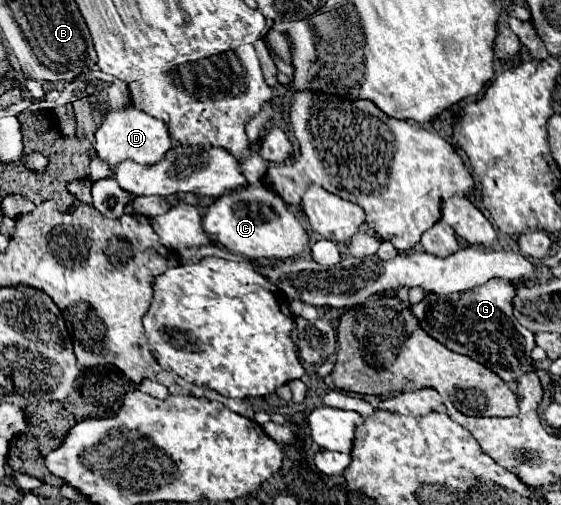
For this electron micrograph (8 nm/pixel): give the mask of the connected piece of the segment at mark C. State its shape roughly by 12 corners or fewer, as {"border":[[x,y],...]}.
{"border":[[263,185],[217,197],[203,229],[233,255],[283,261],[309,247]]}

